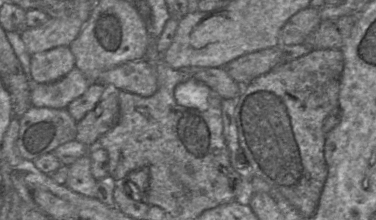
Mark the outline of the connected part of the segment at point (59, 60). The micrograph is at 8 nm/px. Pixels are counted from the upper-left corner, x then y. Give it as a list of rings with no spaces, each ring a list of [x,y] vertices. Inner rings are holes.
[[[58,46],[31,55],[31,78],[37,83],[51,83],[66,76],[75,67],[69,46]]]

